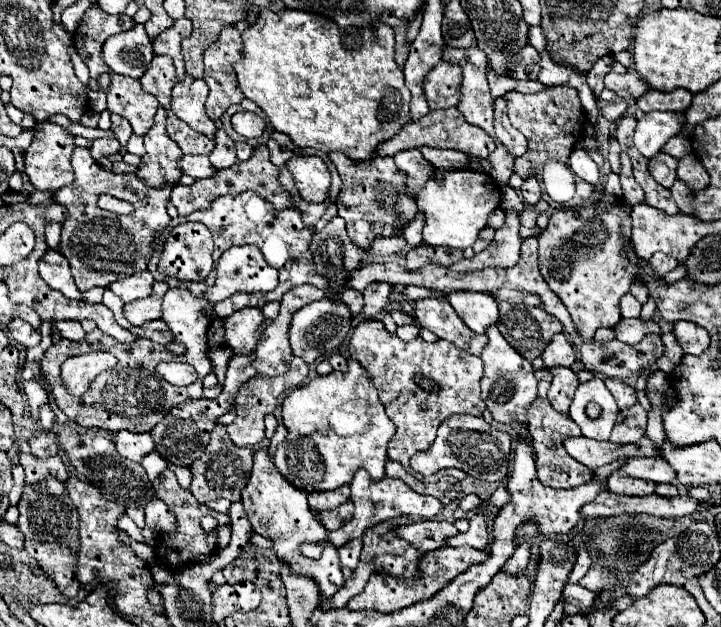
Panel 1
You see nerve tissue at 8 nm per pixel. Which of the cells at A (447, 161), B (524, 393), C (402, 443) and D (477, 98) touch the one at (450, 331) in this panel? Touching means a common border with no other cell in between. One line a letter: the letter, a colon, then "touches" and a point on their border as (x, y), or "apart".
A: apart
B: touches (485, 344)
C: touches (458, 347)
D: apart

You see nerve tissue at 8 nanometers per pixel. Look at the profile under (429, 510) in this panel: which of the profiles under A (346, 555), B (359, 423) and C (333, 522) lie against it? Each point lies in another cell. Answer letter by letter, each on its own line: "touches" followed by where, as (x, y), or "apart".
A: touches (349, 540)
B: touches (367, 473)
C: touches (349, 520)

